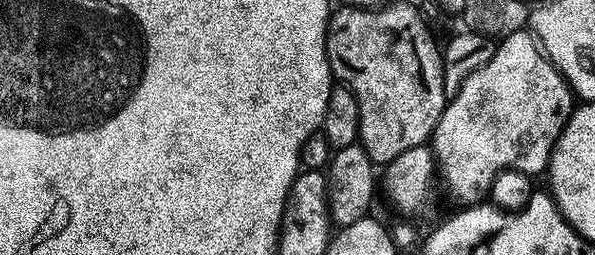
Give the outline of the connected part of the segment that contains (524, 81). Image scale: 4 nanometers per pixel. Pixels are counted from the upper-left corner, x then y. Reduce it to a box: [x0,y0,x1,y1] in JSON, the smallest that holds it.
[431,29,574,193]

